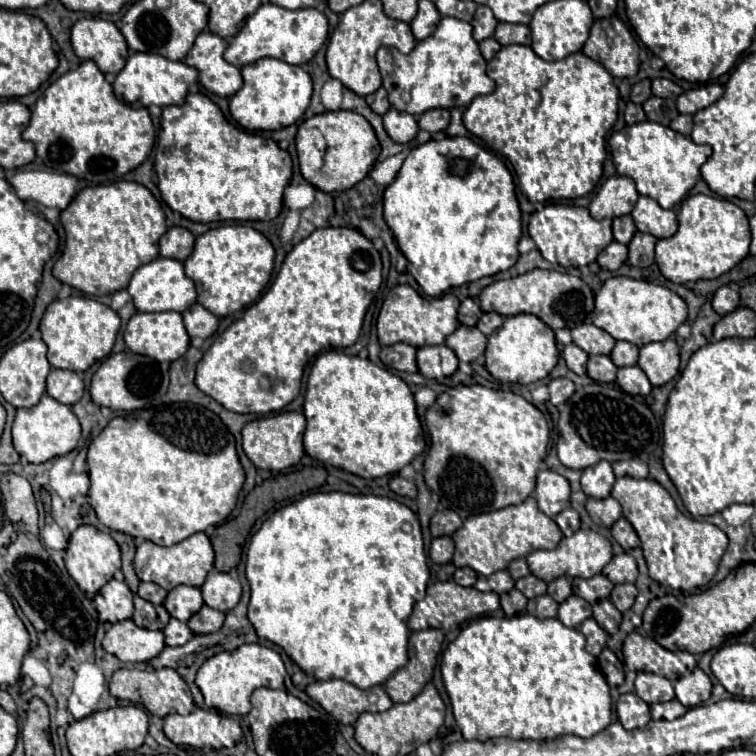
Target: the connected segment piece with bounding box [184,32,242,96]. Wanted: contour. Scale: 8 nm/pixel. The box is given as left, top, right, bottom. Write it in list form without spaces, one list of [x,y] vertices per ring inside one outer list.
[[[202,32],[184,60],[198,70],[200,84],[216,96],[232,96],[242,86],[240,70],[224,60],[224,50],[226,40],[212,32]]]

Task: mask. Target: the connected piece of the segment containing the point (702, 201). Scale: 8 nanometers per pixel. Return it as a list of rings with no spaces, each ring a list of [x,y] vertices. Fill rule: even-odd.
[[[694,194],[678,210],[678,230],[670,238],[656,242],[656,264],[664,278],[674,284],[718,278],[748,256],[750,228],[746,214],[724,198]]]

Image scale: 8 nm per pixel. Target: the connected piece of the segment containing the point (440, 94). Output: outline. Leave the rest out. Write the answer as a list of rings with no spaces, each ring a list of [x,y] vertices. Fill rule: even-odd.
[[[444,16],[434,34],[420,40],[410,54],[402,54],[396,48],[380,48],[376,58],[390,104],[396,110],[414,116],[432,108],[468,106],[472,98],[494,90],[494,82],[486,74],[486,62],[478,50],[478,42],[472,38],[472,26],[458,18]]]

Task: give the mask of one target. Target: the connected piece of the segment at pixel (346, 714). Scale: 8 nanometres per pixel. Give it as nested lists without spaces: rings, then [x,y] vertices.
[[[346,680],[312,682],[306,686],[306,694],[342,724],[354,724],[362,712],[384,712],[394,704],[384,686],[360,690]]]

